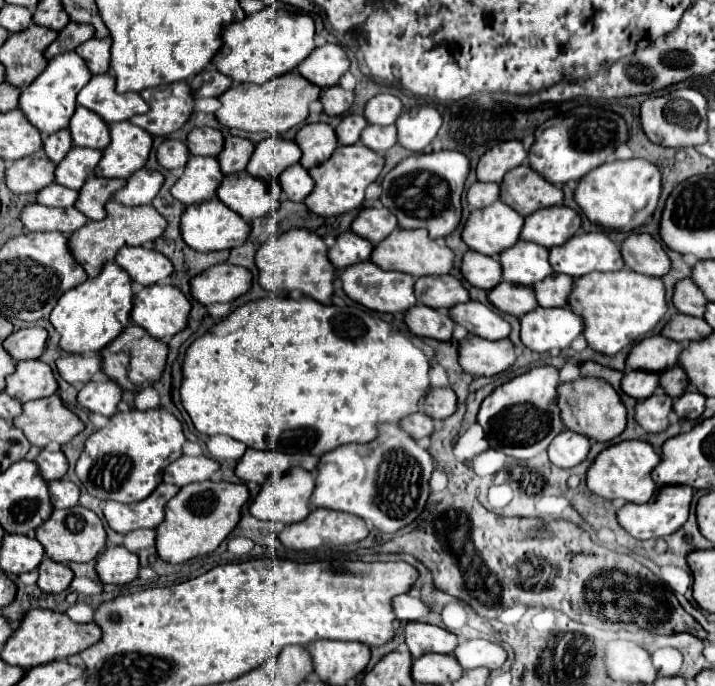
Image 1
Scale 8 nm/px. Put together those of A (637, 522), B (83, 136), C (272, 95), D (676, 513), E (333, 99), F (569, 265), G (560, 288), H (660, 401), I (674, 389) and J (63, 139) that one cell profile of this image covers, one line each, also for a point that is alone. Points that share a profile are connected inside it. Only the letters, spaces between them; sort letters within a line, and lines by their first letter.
A D
B
C
E
F
G
H
I
J

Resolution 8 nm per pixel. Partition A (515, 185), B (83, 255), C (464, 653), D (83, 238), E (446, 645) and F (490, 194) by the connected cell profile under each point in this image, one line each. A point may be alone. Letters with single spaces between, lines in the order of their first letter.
A
B D
C
E
F

